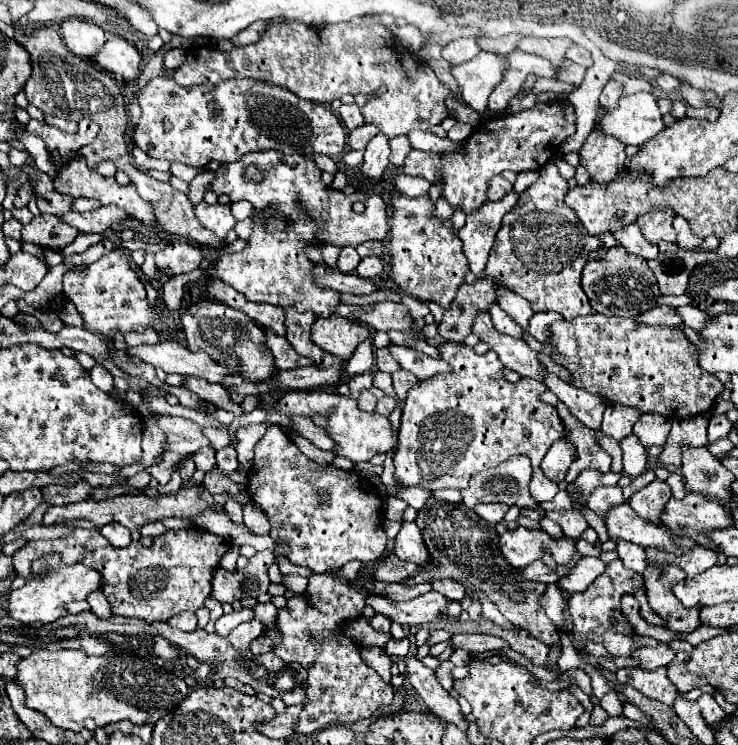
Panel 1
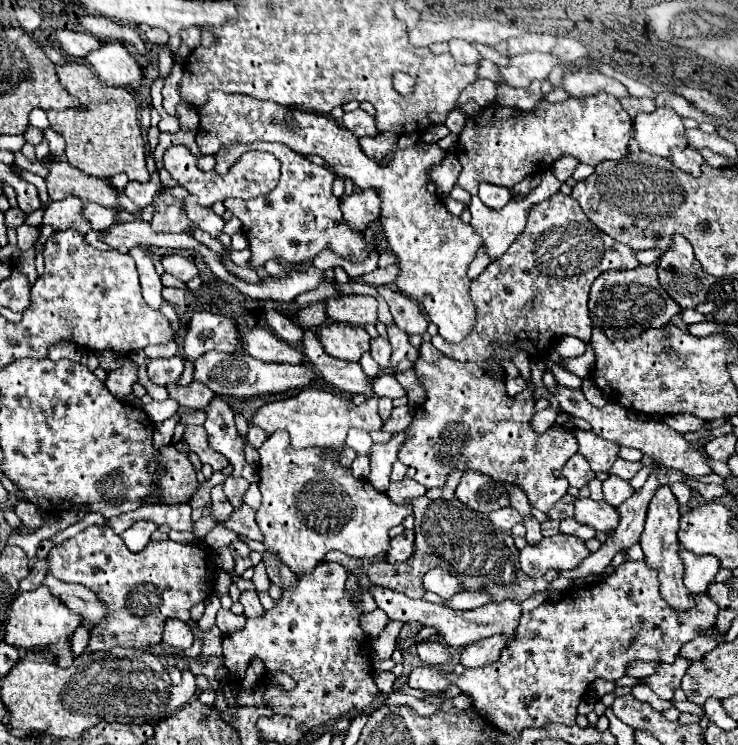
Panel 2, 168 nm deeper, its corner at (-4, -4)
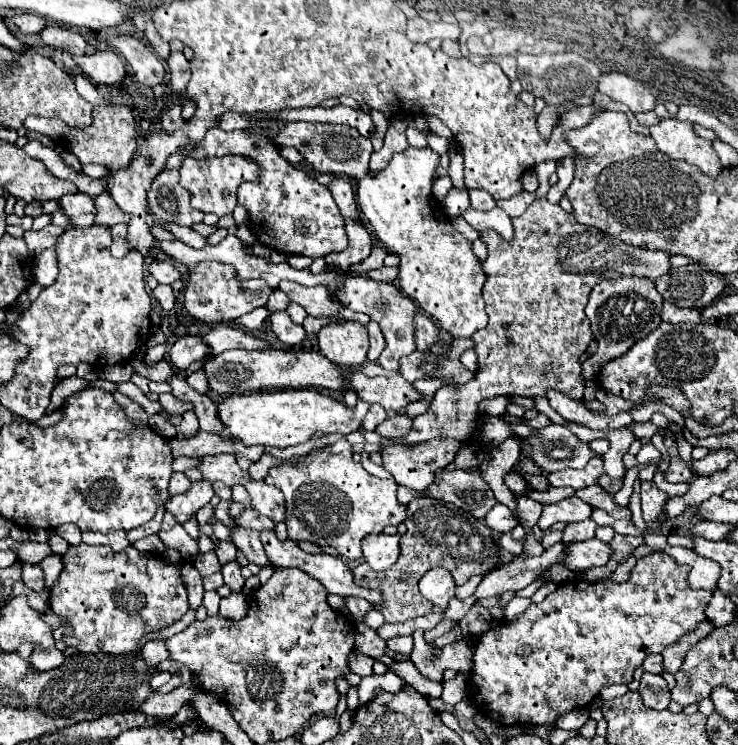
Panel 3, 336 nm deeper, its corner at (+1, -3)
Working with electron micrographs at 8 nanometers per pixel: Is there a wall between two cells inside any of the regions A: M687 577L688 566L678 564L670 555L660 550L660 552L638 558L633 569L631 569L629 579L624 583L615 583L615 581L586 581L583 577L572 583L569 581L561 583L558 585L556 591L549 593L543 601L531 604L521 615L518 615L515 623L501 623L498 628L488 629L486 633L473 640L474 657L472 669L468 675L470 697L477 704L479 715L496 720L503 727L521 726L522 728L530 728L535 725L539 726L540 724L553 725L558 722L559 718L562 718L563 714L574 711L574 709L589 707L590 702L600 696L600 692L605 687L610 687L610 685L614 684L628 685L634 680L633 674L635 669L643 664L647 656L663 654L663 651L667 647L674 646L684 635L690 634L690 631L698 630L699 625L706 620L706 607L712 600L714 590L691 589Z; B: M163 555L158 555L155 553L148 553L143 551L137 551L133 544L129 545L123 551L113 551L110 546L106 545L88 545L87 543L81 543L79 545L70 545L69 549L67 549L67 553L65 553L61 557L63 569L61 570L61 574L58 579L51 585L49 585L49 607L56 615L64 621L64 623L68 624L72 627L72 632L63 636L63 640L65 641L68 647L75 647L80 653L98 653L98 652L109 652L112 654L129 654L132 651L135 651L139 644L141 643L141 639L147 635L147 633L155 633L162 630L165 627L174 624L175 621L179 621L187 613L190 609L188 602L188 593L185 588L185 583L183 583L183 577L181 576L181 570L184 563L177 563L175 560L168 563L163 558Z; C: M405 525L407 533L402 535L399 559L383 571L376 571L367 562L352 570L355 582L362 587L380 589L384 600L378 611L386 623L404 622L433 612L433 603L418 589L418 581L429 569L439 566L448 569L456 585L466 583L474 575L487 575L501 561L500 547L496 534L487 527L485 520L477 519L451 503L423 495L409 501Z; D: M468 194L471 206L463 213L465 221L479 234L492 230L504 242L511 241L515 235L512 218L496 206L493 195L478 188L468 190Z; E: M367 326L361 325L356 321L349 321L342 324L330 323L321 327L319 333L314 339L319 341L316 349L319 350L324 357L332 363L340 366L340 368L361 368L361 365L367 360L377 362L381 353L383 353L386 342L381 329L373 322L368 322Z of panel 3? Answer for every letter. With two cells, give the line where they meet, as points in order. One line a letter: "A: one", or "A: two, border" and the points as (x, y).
A: one
B: one
C: one
D: two, border (496, 206), (490, 210), (470, 208)
E: two, border (366, 326), (369, 344), (366, 355), (367, 359)

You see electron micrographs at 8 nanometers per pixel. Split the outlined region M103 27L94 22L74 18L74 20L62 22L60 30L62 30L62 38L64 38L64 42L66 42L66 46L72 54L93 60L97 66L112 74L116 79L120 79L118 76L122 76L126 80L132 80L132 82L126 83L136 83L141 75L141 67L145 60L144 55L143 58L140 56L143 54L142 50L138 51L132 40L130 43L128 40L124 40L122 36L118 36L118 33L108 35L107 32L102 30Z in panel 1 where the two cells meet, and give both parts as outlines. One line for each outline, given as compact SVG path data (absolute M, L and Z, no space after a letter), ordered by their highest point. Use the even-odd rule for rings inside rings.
M66 20L62 22L62 38L68 50L84 59L93 59L100 52L107 40L104 26L85 20Z
M115 33L107 35L104 46L92 60L114 78L120 79L118 76L122 76L126 80L132 80L126 83L136 83L145 60L144 55L143 58L140 56L142 54L142 50L138 51L132 40L130 43Z

